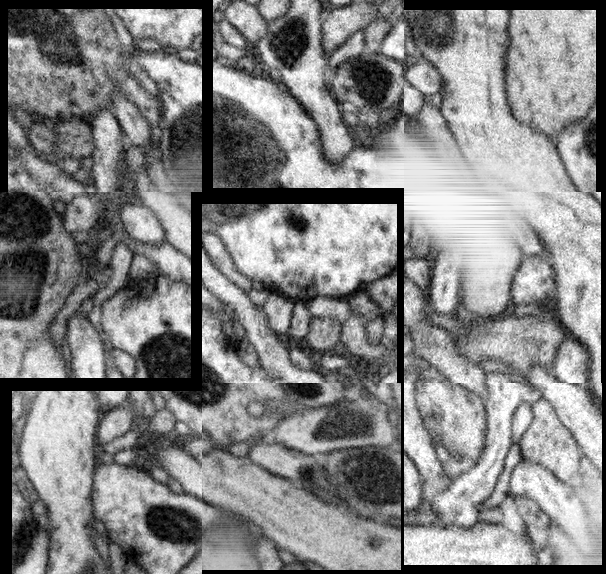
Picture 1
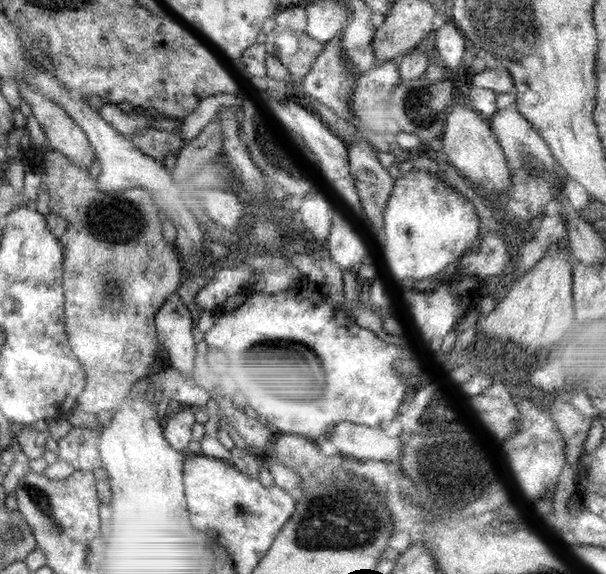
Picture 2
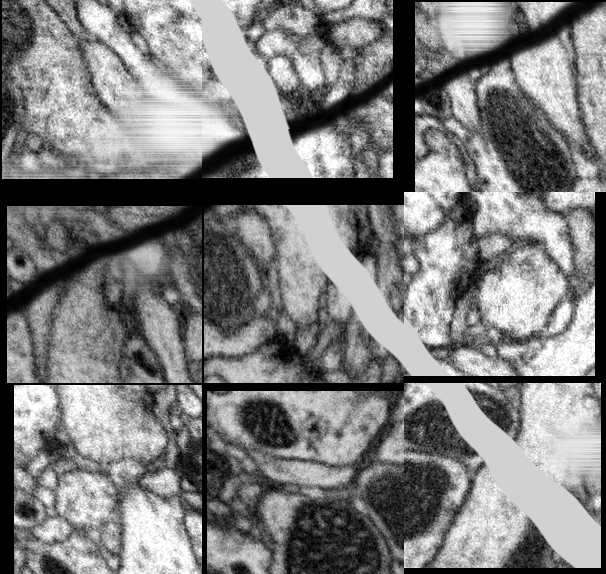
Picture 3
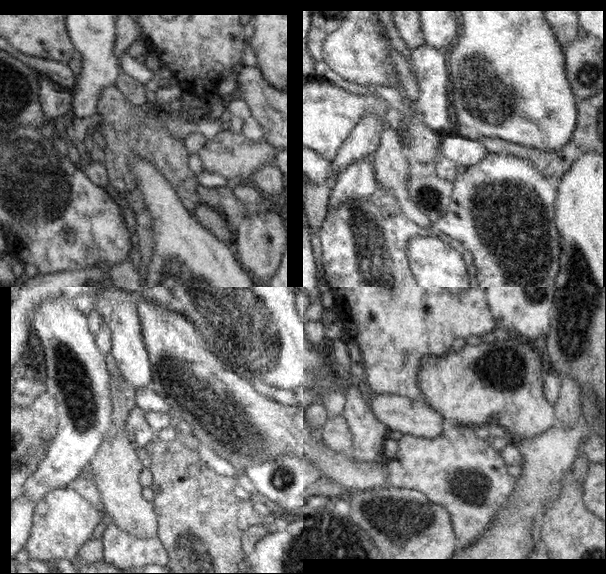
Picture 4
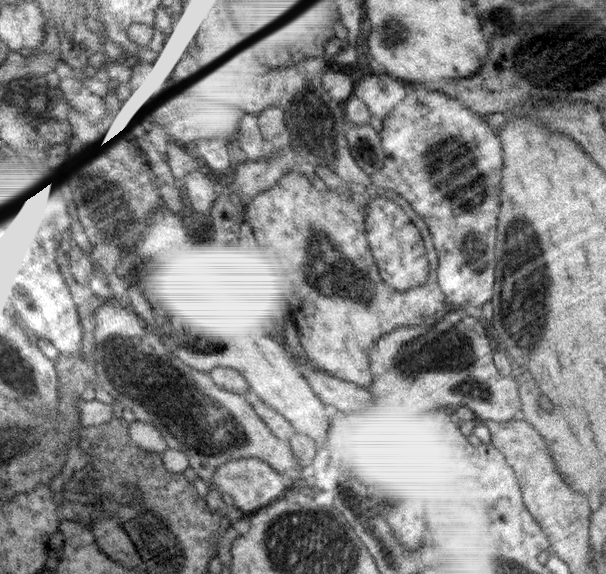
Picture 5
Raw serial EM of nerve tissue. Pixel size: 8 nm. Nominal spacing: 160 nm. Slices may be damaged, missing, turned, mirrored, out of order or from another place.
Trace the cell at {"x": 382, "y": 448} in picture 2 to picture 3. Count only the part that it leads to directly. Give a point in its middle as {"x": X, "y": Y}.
{"x": 284, "y": 472}

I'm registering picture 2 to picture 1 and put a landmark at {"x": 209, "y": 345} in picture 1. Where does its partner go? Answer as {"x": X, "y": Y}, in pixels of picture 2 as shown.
{"x": 312, "y": 323}

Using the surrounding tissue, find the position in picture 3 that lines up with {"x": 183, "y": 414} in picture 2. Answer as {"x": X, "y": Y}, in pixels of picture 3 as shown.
{"x": 175, "y": 459}

